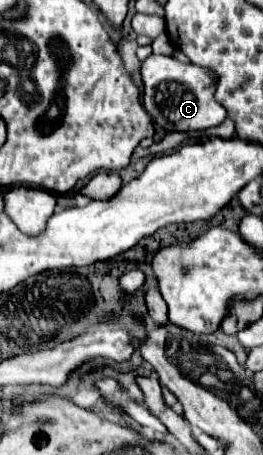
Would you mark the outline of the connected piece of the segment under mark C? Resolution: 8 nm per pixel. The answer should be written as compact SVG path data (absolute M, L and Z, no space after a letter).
M150 55L142 63L144 107L152 121L174 131L204 131L220 125L226 119L226 109L214 99L216 75L212 69L194 63L180 63L168 55Z

